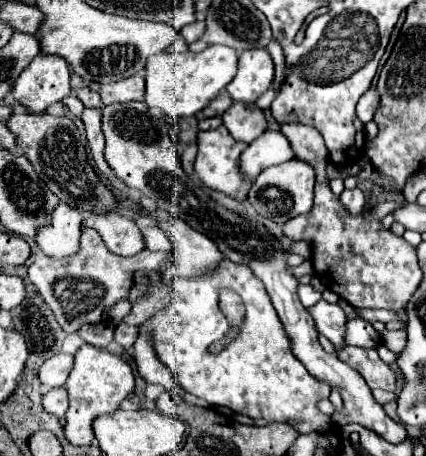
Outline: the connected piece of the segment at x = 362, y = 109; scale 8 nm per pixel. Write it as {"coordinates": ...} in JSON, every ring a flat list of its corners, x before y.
{"coordinates":[[369,89,369,91,359,99,357,111,355,111,357,117,361,119,361,123,369,123,369,121,373,119,373,113,375,113,377,105,379,105,379,97,377,97,375,89]]}

